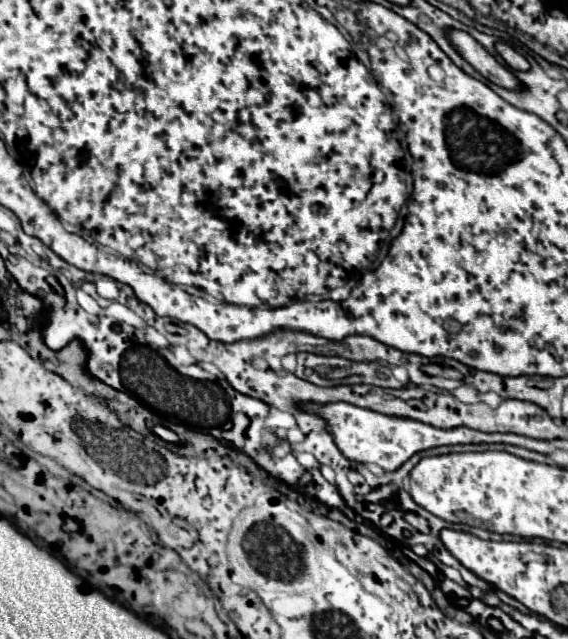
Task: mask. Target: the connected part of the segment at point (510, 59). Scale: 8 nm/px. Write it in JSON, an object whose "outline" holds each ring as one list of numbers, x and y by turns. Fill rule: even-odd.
{"outline":[[497,43,495,45,495,49,497,49,497,53,505,59,505,63,513,69,513,71,529,71,531,69,531,65,529,65,529,61,523,57,523,55,519,55,513,47,509,47,507,43]]}

